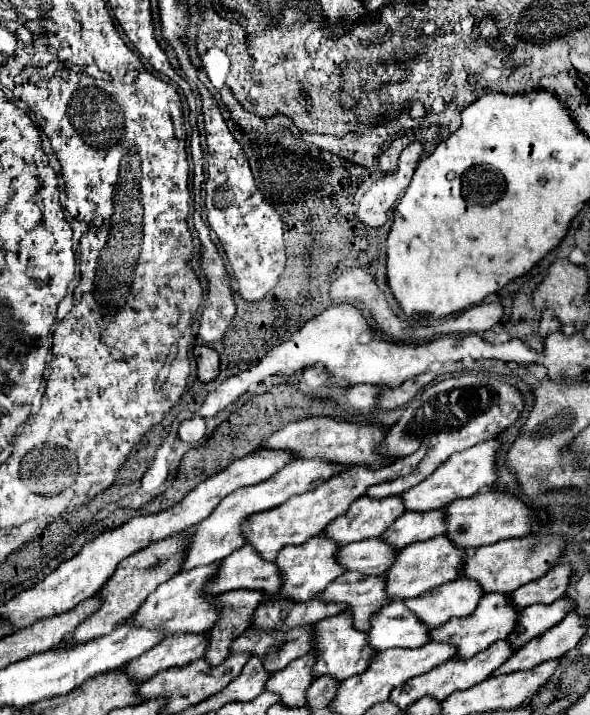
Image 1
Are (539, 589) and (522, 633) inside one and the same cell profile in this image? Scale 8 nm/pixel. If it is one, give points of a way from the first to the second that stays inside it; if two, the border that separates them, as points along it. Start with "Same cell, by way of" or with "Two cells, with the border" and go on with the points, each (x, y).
Two cells, with the border (518, 610), (527, 608), (529, 605), (550, 605), (551, 603), (557, 601), (557, 599), (562, 599), (566, 596)

